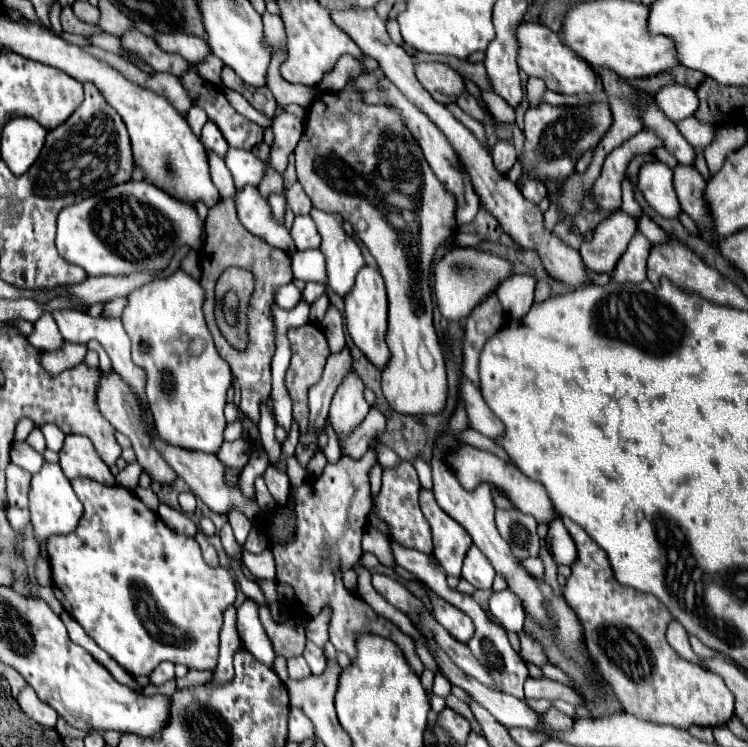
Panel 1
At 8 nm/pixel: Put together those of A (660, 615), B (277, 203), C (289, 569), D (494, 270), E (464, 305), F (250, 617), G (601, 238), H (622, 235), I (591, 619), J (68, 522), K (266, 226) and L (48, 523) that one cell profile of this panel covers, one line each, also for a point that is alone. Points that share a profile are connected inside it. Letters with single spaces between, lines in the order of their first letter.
A I
B
C
D E
F
G H
J L
K

